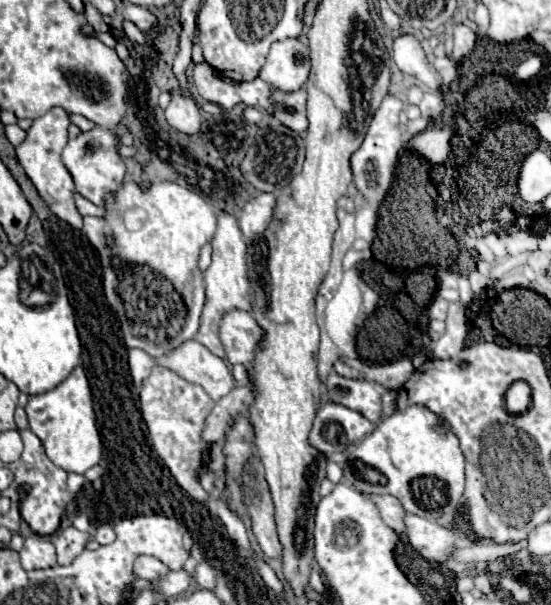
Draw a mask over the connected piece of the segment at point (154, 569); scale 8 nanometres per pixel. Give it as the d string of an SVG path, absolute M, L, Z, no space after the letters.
M138 556L134 562L134 574L144 580L158 580L168 572L168 566L164 566L160 560L154 556Z

